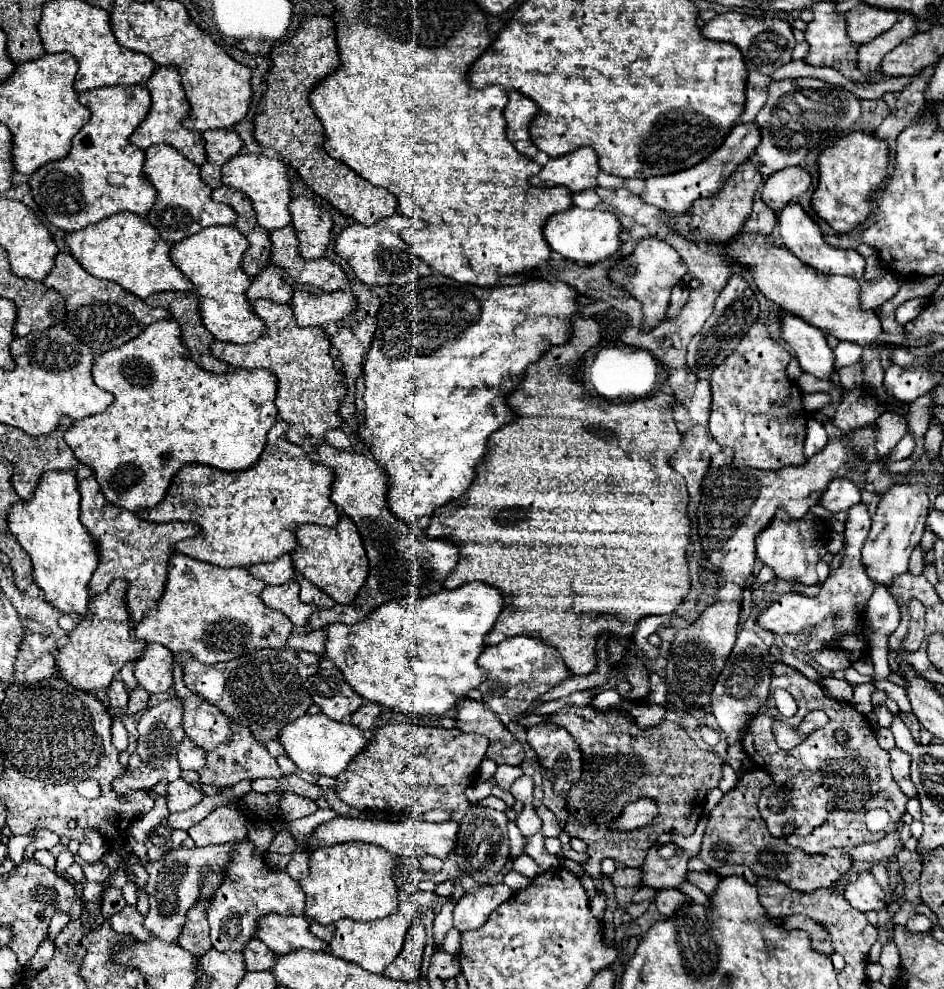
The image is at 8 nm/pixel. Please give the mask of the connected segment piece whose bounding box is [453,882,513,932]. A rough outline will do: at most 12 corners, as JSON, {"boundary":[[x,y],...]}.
{"boundary":[[475,886],[453,912],[459,932],[477,930],[513,890]]}

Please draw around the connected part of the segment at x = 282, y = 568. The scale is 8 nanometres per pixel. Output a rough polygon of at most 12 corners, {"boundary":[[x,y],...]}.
{"boundary":[[289,554],[255,564],[249,572],[269,586],[297,578]]}

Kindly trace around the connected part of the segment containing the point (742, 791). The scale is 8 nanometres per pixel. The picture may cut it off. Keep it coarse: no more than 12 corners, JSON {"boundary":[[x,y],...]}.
{"boundary":[[745,772],[711,810],[701,858],[793,890],[831,886],[845,850],[807,854],[775,838],[757,802],[771,776]]}

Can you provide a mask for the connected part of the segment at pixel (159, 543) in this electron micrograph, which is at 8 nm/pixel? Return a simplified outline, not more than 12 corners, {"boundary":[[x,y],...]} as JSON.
{"boundary":[[79,480],[81,522],[99,542],[93,594],[129,582],[133,622],[157,608],[175,544],[193,522],[153,524]]}

